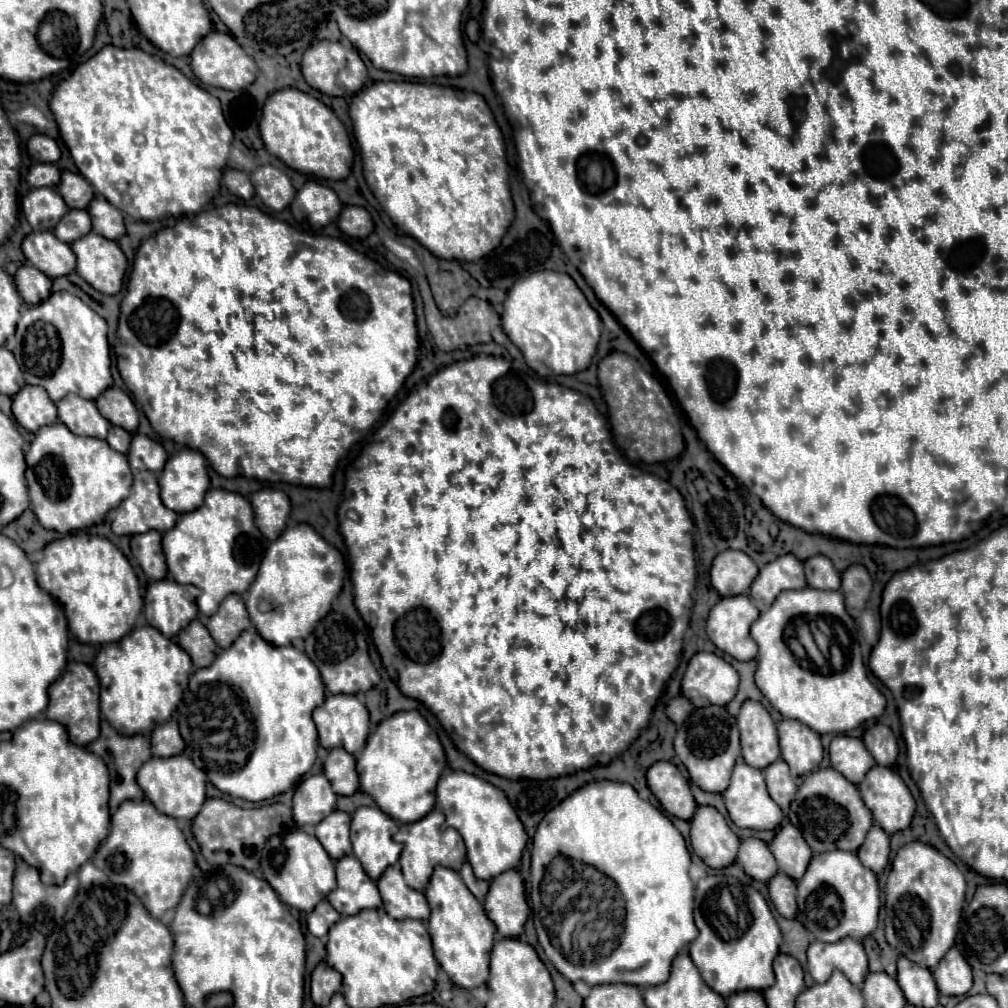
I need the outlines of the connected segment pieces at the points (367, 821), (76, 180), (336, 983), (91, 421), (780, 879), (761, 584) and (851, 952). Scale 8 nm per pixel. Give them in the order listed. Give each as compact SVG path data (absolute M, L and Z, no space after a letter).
M359 807L353 813L351 819L351 845L353 845L353 855L361 861L365 867L365 873L377 881L387 867L395 865L401 855L401 843L393 841L393 835L397 833L397 823L389 819L379 807Z
M65 171L57 185L57 193L65 199L69 209L87 209L95 197L93 185L79 173Z
M321 961L311 975L313 1003L325 1007L325 1003L329 1003L329 999L339 991L339 987L341 987L341 973L337 973L333 967Z
M67 395L57 403L57 409L59 421L65 423L71 433L105 439L109 431L109 421L101 417L93 401L81 399L79 395Z
M777 873L769 881L769 895L775 905L775 909L785 917L785 919L795 919L797 913L797 883L789 879L785 873Z
M781 555L781 557L777 557L777 559L771 561L771 563L767 563L767 565L761 569L761 575L753 581L753 587L751 587L751 599L753 599L753 603L755 603L759 609L767 609L767 607L773 605L773 601L777 599L777 595L779 595L781 591L803 589L803 587L807 587L803 563L801 563L795 555Z
M841 939L841 943L813 941L807 949L807 969L815 983L825 983L833 971L841 971L855 987L861 987L867 975L867 955L855 939Z

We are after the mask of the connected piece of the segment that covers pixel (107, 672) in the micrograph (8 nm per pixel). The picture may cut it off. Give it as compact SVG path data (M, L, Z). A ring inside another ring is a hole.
M155 627L133 629L125 639L109 643L95 659L101 683L101 713L121 735L149 735L153 727L169 721L183 697L193 663L175 641L165 639Z

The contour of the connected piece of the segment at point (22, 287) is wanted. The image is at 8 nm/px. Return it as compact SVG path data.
M31 265L19 267L15 273L15 285L23 301L29 305L39 305L51 295L51 279Z

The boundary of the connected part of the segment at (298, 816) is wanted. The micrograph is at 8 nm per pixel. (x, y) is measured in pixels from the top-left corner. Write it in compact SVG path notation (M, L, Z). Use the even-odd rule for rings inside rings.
M311 775L303 779L293 795L293 817L297 825L317 825L335 811L337 795L325 775Z

